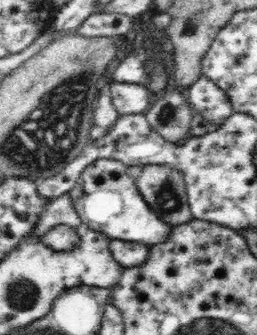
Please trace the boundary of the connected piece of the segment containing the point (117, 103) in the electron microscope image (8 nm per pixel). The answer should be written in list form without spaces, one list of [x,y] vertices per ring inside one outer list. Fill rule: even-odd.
[[[113,81],[110,96],[119,115],[145,113],[152,103],[149,91],[143,84]]]

